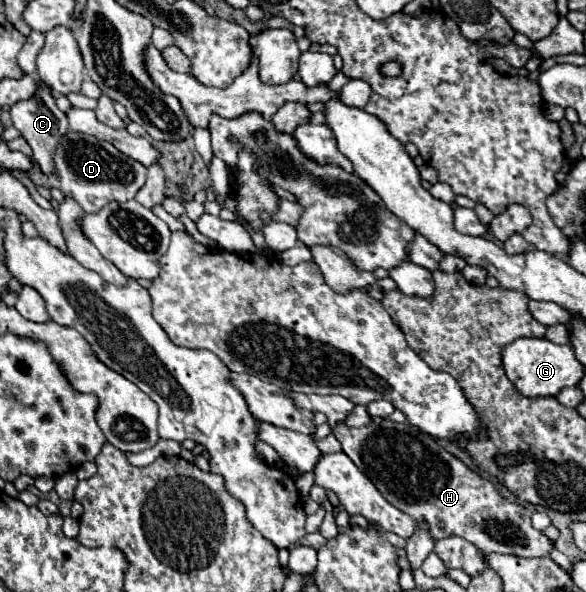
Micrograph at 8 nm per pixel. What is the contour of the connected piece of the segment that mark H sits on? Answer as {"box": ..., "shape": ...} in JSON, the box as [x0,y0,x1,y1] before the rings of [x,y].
{"box":[334,420,552,556],"shape":[[[382,420],[382,424],[378,426],[348,428],[344,422],[340,422],[334,430],[334,436],[340,440],[342,450],[350,456],[350,460],[374,482],[380,494],[392,506],[412,516],[416,524],[426,522],[434,540],[454,534],[472,542],[478,550],[486,554],[500,552],[500,554],[516,554],[516,556],[548,556],[548,552],[552,550],[552,542],[546,536],[542,536],[540,530],[532,528],[530,510],[502,498],[490,480],[482,478],[478,472],[464,466],[456,456],[446,452],[442,446],[438,446],[438,442],[432,436],[420,432],[416,426],[408,422],[398,424],[392,420]]]}

